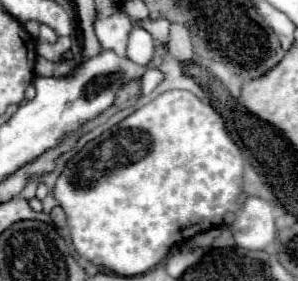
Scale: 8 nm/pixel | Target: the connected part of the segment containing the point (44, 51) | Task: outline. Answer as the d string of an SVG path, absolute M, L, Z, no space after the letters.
M61 36L56 39L56 43L46 43L46 41L36 41L36 51L40 57L48 61L60 61L64 54L70 50L72 38L70 36Z

